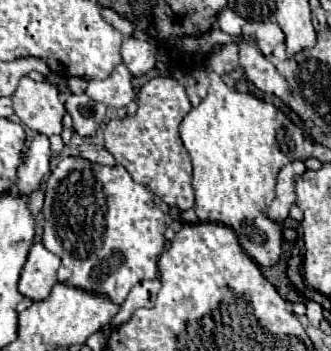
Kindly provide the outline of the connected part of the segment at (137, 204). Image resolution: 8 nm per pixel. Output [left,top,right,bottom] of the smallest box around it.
[43,156,167,304]

